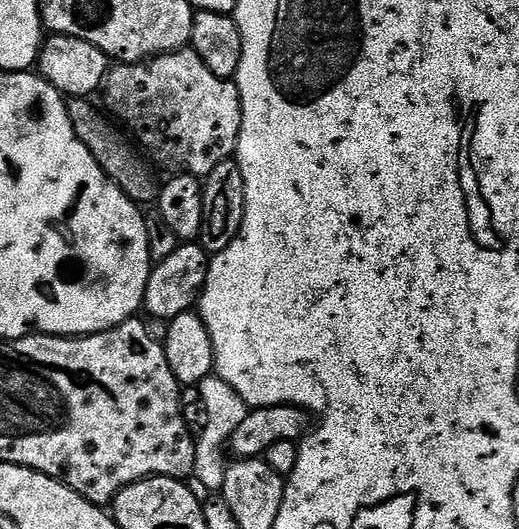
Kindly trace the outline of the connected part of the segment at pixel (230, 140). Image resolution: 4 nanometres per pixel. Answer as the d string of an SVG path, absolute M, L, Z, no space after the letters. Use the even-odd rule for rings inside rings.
M191 48L158 54L155 58L145 58L142 62L113 65L104 80L103 94L104 102L108 105L107 113L120 126L129 126L133 136L140 141L139 149L162 169L172 170L168 172L173 175L191 174L193 178L203 179L214 172L218 164L229 161L236 153L242 124L240 93L236 83L214 76L214 72L210 72L210 68L202 64L200 57Z

